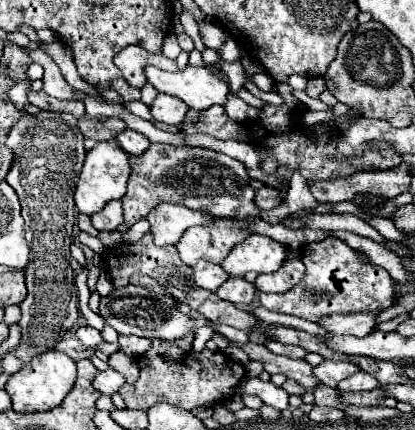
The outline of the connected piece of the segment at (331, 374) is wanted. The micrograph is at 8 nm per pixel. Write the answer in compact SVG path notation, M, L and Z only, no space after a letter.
M322 361L318 367L312 369L314 371L314 377L328 385L328 387L338 387L338 383L346 377L350 377L352 373L358 371L356 365L348 363L348 361Z

